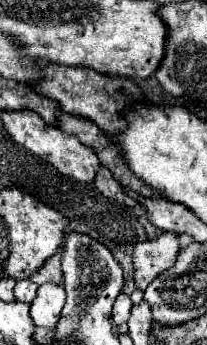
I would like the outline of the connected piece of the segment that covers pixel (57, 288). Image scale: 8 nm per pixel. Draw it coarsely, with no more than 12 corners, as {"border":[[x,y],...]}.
{"border":[[41,284],[31,304],[37,326],[55,328],[65,304],[61,284]]}

